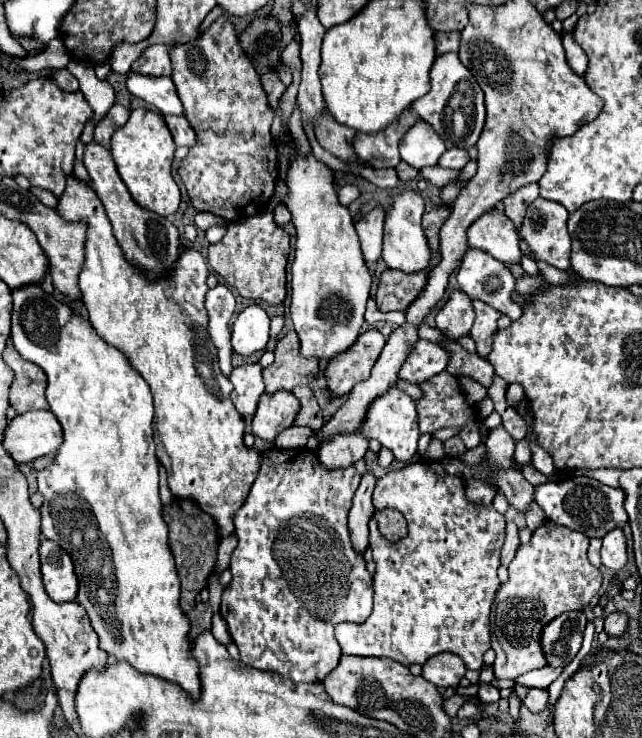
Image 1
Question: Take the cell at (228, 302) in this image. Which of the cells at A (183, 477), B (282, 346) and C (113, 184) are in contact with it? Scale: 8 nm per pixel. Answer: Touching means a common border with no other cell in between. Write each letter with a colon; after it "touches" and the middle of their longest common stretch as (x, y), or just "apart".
A: touches (210, 336)
B: apart
C: apart

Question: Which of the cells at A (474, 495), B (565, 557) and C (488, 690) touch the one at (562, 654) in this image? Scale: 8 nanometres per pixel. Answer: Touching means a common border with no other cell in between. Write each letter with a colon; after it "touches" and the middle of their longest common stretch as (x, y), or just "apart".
A: apart
B: touches (546, 624)
C: apart

